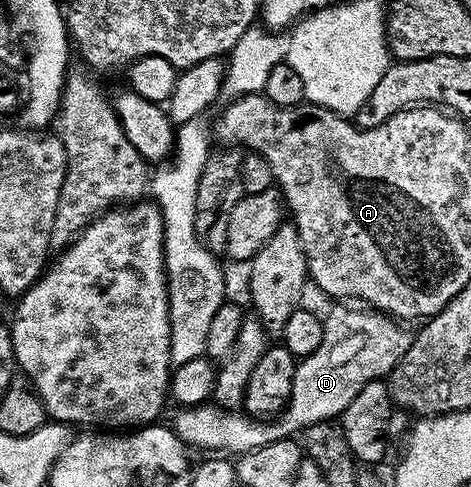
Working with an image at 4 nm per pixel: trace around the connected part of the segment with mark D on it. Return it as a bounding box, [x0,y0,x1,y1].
[171,304,414,456]

